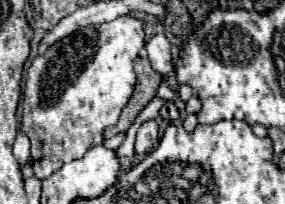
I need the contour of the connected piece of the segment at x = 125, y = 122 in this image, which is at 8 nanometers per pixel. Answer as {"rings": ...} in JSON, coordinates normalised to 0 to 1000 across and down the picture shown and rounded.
{"rings":[[[481,279],[481,289],[474,289],[474,358],[481,358],[474,446],[467,446],[453,505],[439,515],[418,593],[411,593],[396,623],[382,623],[375,642],[361,642],[368,681],[404,672],[411,652],[439,652],[439,642],[467,613],[467,593],[474,593],[481,564],[495,554],[495,534],[544,475],[551,426],[558,426],[565,397],[572,397],[572,377],[530,328],[530,309],[523,309],[516,279]]]}

